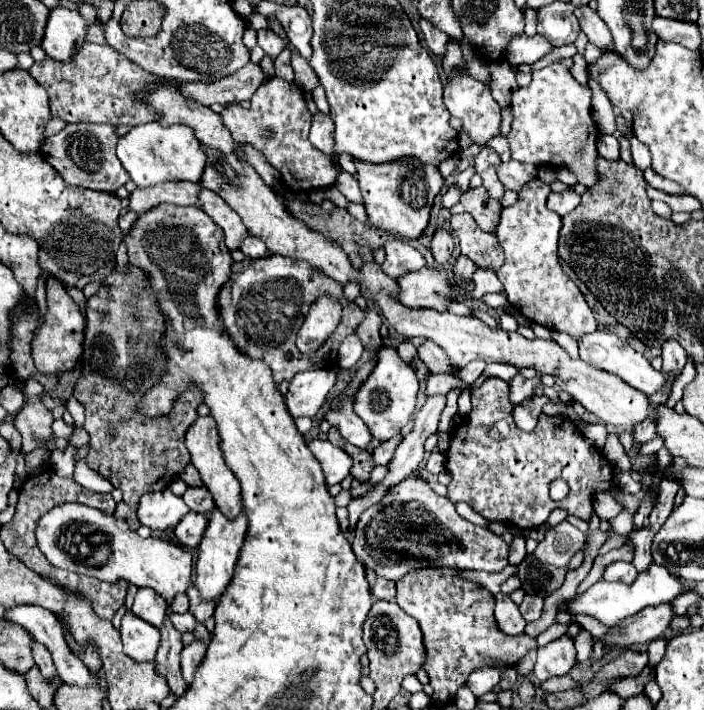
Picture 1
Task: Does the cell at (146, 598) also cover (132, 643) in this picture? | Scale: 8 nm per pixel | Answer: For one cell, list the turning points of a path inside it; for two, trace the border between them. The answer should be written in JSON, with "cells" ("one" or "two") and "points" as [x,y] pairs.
{"cells":"two","points":[[131,612],[135,613],[137,617],[143,619],[143,621],[149,623],[149,625],[155,627],[155,629],[160,630]]}

